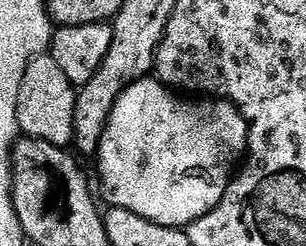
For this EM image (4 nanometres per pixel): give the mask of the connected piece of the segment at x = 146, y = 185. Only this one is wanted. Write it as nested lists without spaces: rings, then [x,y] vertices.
[[[154,76],[143,77],[117,99],[99,140],[97,162],[102,200],[107,200],[108,206],[133,211],[133,215],[141,215],[141,219],[149,219],[161,227],[183,229],[221,203],[237,162],[246,151],[247,121],[237,106],[226,99],[188,99]]]

